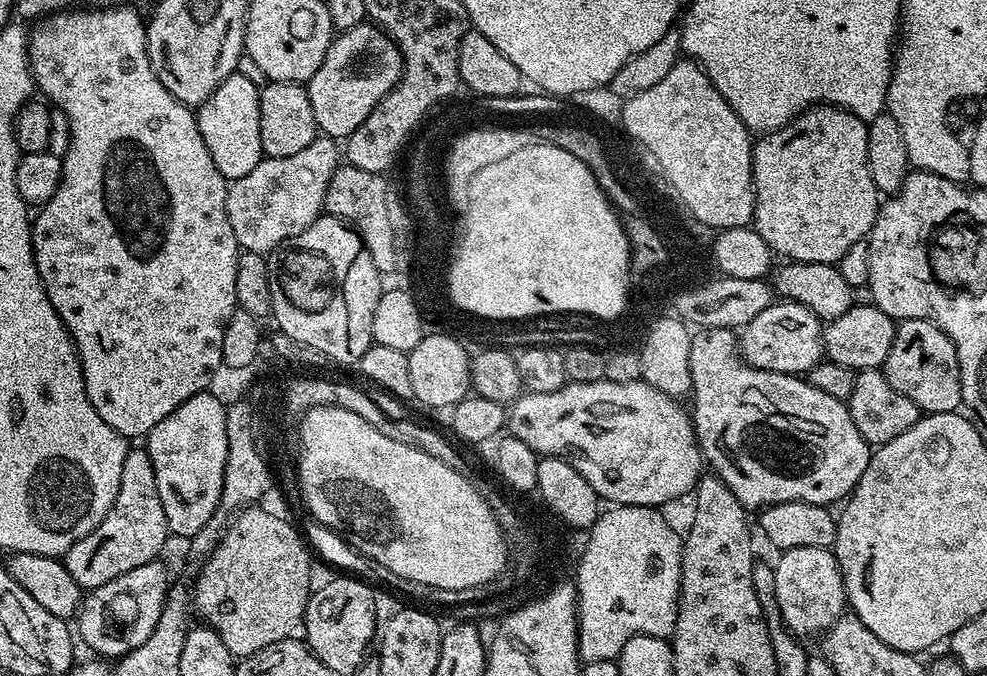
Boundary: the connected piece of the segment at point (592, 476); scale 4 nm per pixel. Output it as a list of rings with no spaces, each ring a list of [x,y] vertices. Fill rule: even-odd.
[[[642,378],[634,382],[598,382],[563,384],[550,394],[525,391],[511,401],[506,412],[506,428],[530,450],[541,457],[563,456],[571,460],[574,470],[594,486],[601,501],[612,506],[629,504],[659,509],[661,505],[695,489],[702,475],[700,443],[692,426],[689,409],[675,396],[662,394]]]

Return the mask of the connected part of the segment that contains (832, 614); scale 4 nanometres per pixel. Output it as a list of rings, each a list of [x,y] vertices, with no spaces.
[[[802,546],[789,552],[781,551],[779,556],[780,561],[775,561],[774,564],[774,583],[785,626],[797,638],[816,635],[819,637],[828,631],[828,627],[846,608],[844,579],[835,551]]]

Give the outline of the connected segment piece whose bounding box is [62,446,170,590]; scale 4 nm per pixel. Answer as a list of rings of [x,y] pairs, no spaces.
[[[129,447],[126,462],[122,462],[122,482],[110,510],[102,522],[90,534],[74,541],[62,559],[70,578],[78,582],[82,590],[106,586],[110,578],[118,578],[134,566],[157,559],[164,543],[170,540],[166,510],[162,510],[162,498],[158,498],[158,482],[154,482],[154,466],[150,462],[147,447]]]

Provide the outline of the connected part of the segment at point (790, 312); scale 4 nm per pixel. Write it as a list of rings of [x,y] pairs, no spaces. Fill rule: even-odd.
[[[775,302],[739,329],[738,347],[740,357],[752,368],[800,376],[819,364],[824,356],[822,321],[804,304]]]

